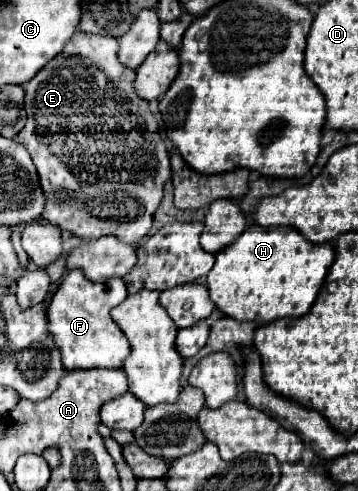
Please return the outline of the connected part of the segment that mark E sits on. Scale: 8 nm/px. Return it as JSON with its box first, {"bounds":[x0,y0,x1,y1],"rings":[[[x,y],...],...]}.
{"bounds":[16,31,170,243],"rings":[[[76,31],[70,41],[66,43],[66,47],[62,49],[60,55],[56,55],[50,63],[46,63],[36,77],[32,77],[28,83],[24,83],[24,91],[26,91],[26,111],[30,117],[30,123],[24,125],[24,129],[18,133],[16,141],[22,143],[28,153],[32,155],[32,161],[38,169],[40,175],[40,183],[46,195],[46,209],[44,209],[44,219],[52,225],[58,225],[62,229],[68,229],[70,233],[74,233],[80,239],[98,239],[102,235],[114,235],[124,243],[140,243],[150,225],[152,225],[152,215],[160,205],[160,197],[164,191],[164,181],[170,179],[170,159],[166,153],[166,145],[158,135],[158,125],[154,115],[148,111],[148,103],[144,99],[140,99],[134,91],[134,71],[126,69],[120,61],[118,61],[118,39],[114,37],[106,37],[106,35],[90,35],[90,33],[82,33]]]}

